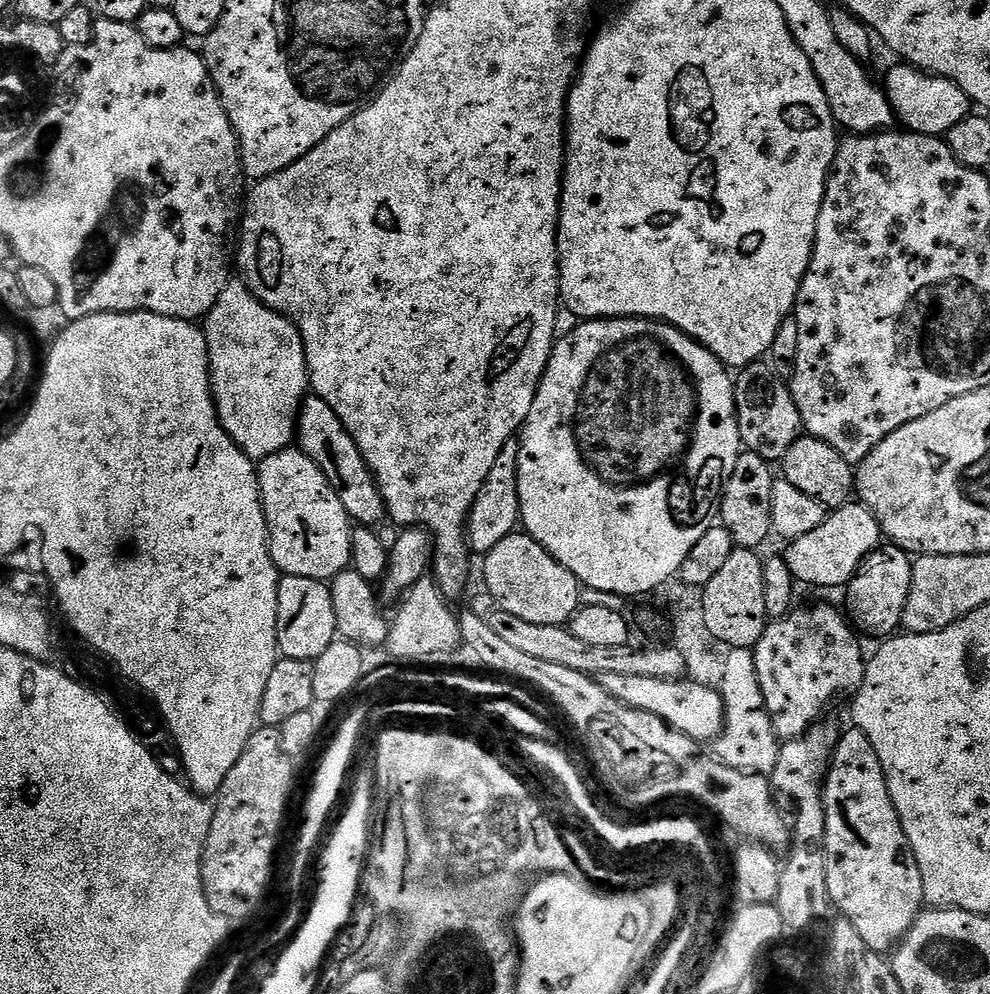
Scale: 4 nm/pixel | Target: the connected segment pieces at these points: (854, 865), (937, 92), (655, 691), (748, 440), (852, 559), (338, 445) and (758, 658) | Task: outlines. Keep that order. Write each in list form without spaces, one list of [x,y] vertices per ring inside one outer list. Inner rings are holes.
[[[852,726],[841,735],[840,744],[832,756],[832,767],[824,778],[824,809],[826,810],[826,886],[829,901],[840,911],[839,915],[858,930],[862,942],[870,946],[870,950],[888,954],[895,949],[910,930],[916,917],[922,911],[924,891],[922,890],[922,874],[916,865],[916,855],[908,845],[906,834],[902,830],[902,822],[898,818],[898,810],[894,810],[894,802],[890,798],[890,790],[886,786],[886,778],[882,770],[882,762],[878,762],[878,754],[874,754],[874,746],[870,746],[870,738],[862,734],[862,730]]]
[[[907,62],[897,65],[897,68],[888,72],[886,95],[895,119],[899,123],[901,120],[904,123],[901,125],[907,131],[916,132],[920,136],[943,137],[973,111],[974,105],[962,90],[962,86],[941,76],[934,76],[930,72],[923,72],[921,68],[914,68]]]
[[[602,674],[600,685],[625,708],[646,710],[646,714],[658,714],[674,730],[686,734],[693,742],[715,741],[724,729],[725,709],[722,696],[714,689],[698,685],[687,678],[663,680],[646,678],[642,674]]]
[[[768,362],[747,364],[739,369],[734,383],[741,445],[769,462],[783,461],[786,450],[790,450],[790,446],[794,446],[794,442],[802,435],[798,406],[792,397],[791,387]]]
[[[849,502],[842,508],[825,515],[818,530],[802,534],[802,538],[787,545],[783,558],[792,571],[792,576],[801,585],[813,584],[816,588],[843,589],[860,570],[861,564],[872,552],[880,548],[882,533],[880,524],[870,509],[859,502]],[[881,540],[881,541],[880,541]]]
[[[309,394],[300,403],[294,444],[306,454],[306,458],[310,458],[310,462],[314,462],[314,466],[318,466],[318,470],[322,470],[322,474],[326,474],[338,498],[342,498],[342,506],[346,506],[346,514],[352,521],[360,526],[376,526],[380,519],[385,519],[384,499],[370,466],[366,466],[366,458],[362,458],[362,450],[358,450],[338,414],[334,414],[334,410],[330,410],[320,396]]]
[[[816,604],[813,608],[793,607],[788,616],[771,621],[756,643],[753,656],[758,682],[773,728],[781,741],[796,740],[799,736],[806,735],[823,717],[820,715],[831,706],[835,696],[840,696],[843,692],[855,693],[864,681],[866,655],[860,645],[861,637],[849,617],[843,611],[840,612],[828,604]]]

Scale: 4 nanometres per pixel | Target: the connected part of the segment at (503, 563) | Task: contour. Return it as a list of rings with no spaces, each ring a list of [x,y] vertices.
[[[513,534],[502,538],[494,550],[490,550],[484,557],[484,580],[497,600],[499,607],[510,614],[518,614],[518,618],[526,618],[526,622],[539,624],[567,625],[571,618],[582,606],[580,602],[581,583],[566,566],[562,566],[550,553],[527,534]]]

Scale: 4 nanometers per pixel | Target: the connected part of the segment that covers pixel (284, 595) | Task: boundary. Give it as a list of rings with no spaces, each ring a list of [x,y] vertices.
[[[281,575],[278,586],[278,618],[276,646],[283,658],[298,658],[315,662],[338,638],[334,622],[334,602],[330,602],[330,587],[325,581]]]

